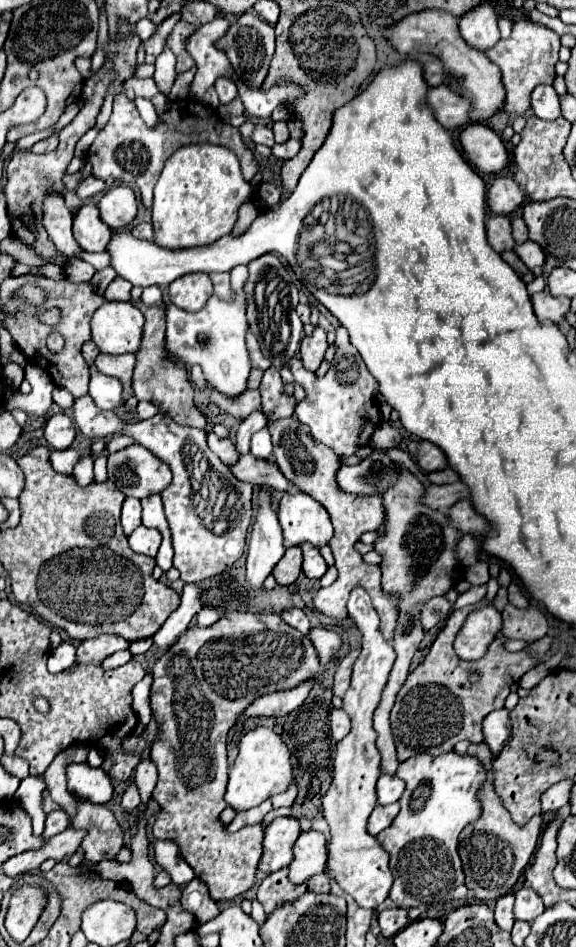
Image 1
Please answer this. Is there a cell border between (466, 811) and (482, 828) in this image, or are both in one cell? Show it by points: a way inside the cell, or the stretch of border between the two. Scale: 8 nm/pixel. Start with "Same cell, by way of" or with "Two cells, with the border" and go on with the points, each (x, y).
Two cells, with the border (459, 844), (459, 835), (461, 835), (462, 830), (481, 816), (481, 806), (477, 799), (478, 790), (481, 788)

